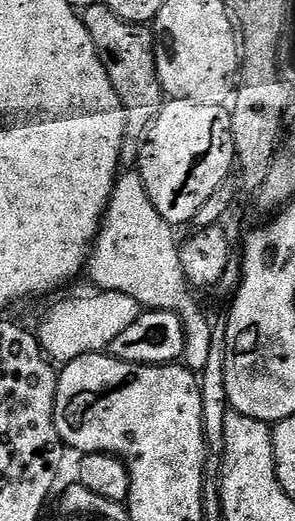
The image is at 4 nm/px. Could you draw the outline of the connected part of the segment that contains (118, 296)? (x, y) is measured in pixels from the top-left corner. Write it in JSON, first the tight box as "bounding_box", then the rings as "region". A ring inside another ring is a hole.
{"bounding_box":[35,291,142,367],"region":[[[93,291],[90,297],[69,297],[66,301],[55,302],[46,311],[41,326],[35,329],[37,344],[50,362],[63,367],[83,355],[108,351],[117,336],[127,331],[142,312],[140,303],[119,291]]]}

